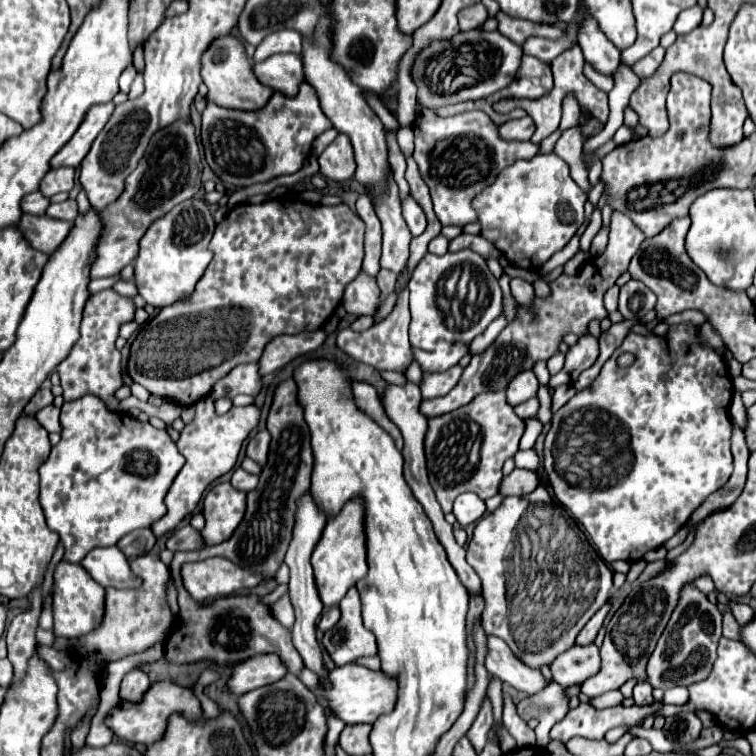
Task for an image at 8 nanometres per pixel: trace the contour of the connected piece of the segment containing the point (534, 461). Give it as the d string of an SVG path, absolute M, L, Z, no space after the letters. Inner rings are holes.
M535 449L517 451L513 461L515 461L515 467L525 467L525 469L533 469L533 471L537 471L537 467L539 467L539 457L537 457Z

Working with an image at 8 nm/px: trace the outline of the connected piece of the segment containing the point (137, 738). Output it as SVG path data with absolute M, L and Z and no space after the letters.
M159 681L159 683L151 683L151 687L147 689L147 693L143 695L143 699L139 703L121 701L115 709L111 709L109 715L105 717L105 725L113 731L113 735L117 735L119 739L123 739L127 743L149 745L149 743L155 743L165 733L167 719L173 711L183 713L187 719L201 717L201 705L191 689L175 685L171 681Z

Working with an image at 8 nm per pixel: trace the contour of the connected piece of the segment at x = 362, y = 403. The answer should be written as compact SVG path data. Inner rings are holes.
M355 381L351 385L351 389L353 389L353 395L355 395L357 409L361 409L363 413L367 413L381 429L385 429L393 437L397 449L402 451L404 445L403 437L397 431L397 427L393 427L393 421L389 421L389 417L385 415L383 407L379 403L379 395L377 395L375 387L371 387L369 383L363 383L363 381Z

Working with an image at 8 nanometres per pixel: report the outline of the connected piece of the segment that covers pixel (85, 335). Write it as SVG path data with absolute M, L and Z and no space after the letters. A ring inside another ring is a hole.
M105 289L95 295L91 295L83 309L83 321L81 321L81 337L71 347L69 355L57 365L57 373L61 377L63 387L63 399L75 401L83 395L95 395L101 401L105 401L109 411L119 413L121 401L115 397L115 391L123 387L123 365L121 365L121 353L115 347L115 341L119 337L119 329L123 323L133 321L135 317L135 303L129 297L119 295L115 289Z

